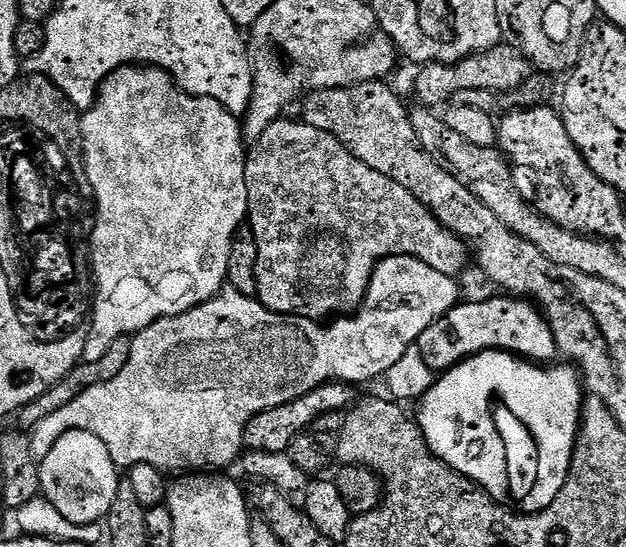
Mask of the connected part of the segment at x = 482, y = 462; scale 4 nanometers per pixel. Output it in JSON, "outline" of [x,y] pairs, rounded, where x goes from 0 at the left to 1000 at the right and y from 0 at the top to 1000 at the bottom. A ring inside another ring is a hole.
{"outline":[[[784,638],[746,653],[724,675],[708,676],[668,733],[668,775],[690,828],[776,896],[792,916],[815,920],[819,932],[864,938],[879,927],[879,920],[891,912],[891,898],[898,898],[907,874],[936,731],[928,684],[912,665],[895,665],[871,671],[821,645]]]}

